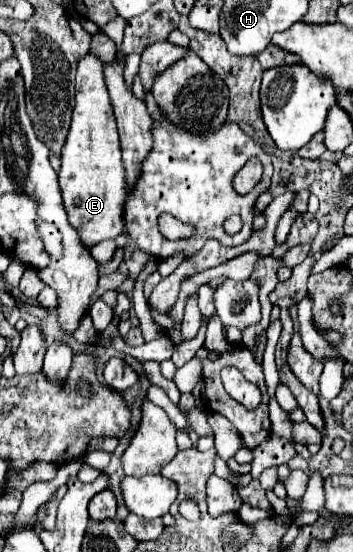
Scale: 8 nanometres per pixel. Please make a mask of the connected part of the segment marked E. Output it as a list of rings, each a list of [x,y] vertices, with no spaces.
[[[87,54],[79,60],[77,68],[77,94],[75,94],[75,108],[71,116],[71,128],[65,138],[65,144],[61,148],[61,170],[59,176],[59,188],[63,206],[69,218],[69,224],[77,230],[81,244],[91,250],[95,244],[103,240],[115,240],[123,232],[123,200],[125,200],[125,168],[121,160],[121,148],[119,148],[119,134],[117,124],[113,116],[113,106],[109,100],[109,92],[103,80],[103,62],[95,58],[93,54]]]

